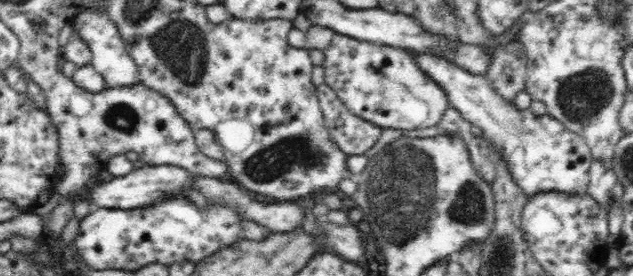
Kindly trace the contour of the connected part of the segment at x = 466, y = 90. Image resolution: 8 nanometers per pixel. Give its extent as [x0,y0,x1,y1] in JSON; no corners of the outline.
[410,52,593,197]

